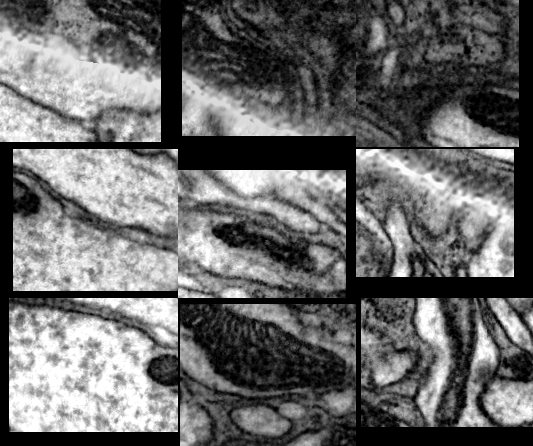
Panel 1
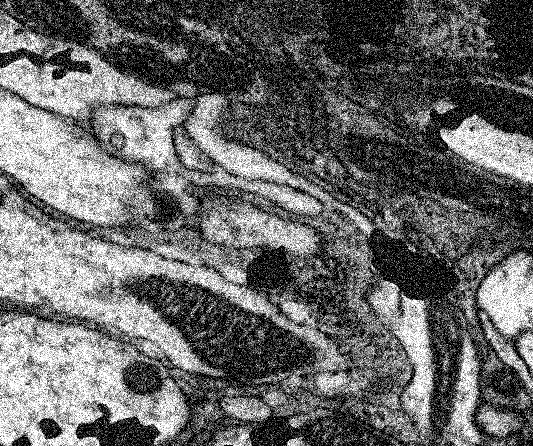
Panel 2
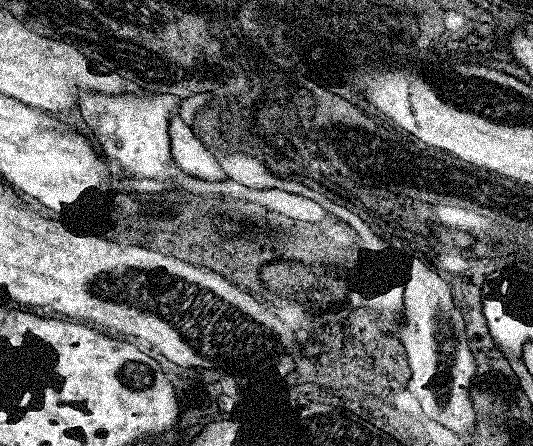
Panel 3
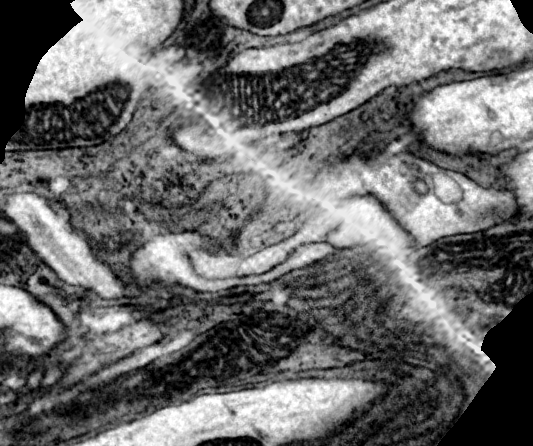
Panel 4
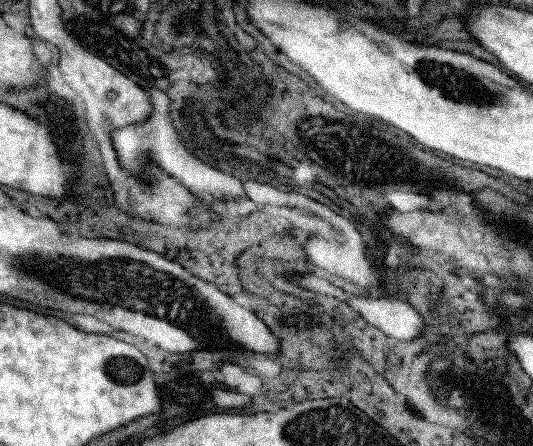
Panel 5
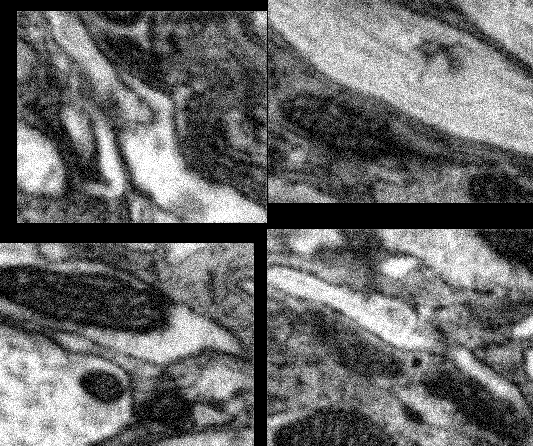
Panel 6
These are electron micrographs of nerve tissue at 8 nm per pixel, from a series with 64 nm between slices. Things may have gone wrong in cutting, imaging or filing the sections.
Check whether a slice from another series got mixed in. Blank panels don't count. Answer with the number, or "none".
none

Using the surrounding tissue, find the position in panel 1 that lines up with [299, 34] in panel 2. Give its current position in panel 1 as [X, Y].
[294, 17]

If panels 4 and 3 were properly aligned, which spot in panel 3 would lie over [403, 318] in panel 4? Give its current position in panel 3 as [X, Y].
[226, 74]

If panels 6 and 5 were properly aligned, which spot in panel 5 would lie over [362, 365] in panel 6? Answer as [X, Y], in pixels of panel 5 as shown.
[362, 359]

